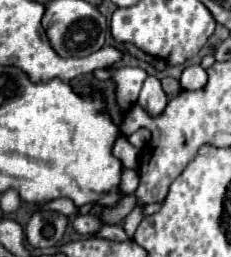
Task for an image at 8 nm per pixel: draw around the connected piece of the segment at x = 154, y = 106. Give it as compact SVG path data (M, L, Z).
M148 77L148 79L144 81L144 87L142 87L140 97L138 97L136 103L138 103L146 113L150 113L152 117L162 115L162 111L166 109L168 99L166 99L166 93L162 91L160 81L158 81L156 77Z

